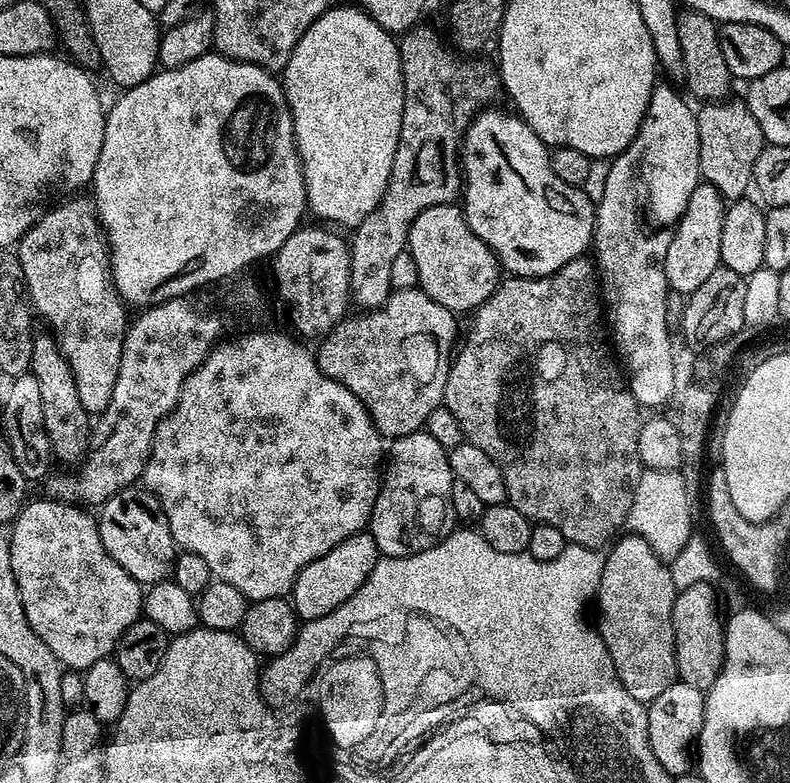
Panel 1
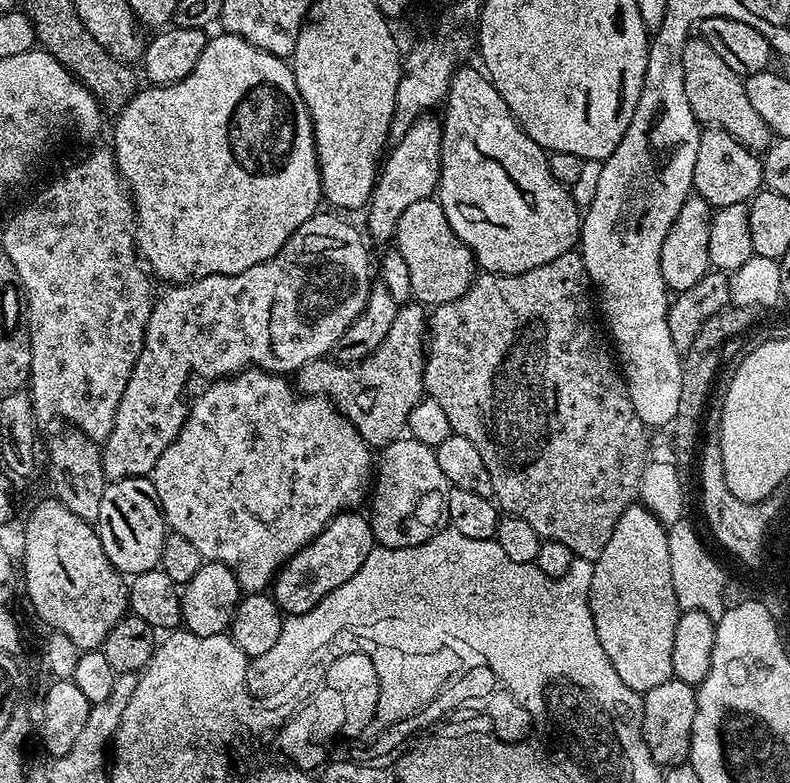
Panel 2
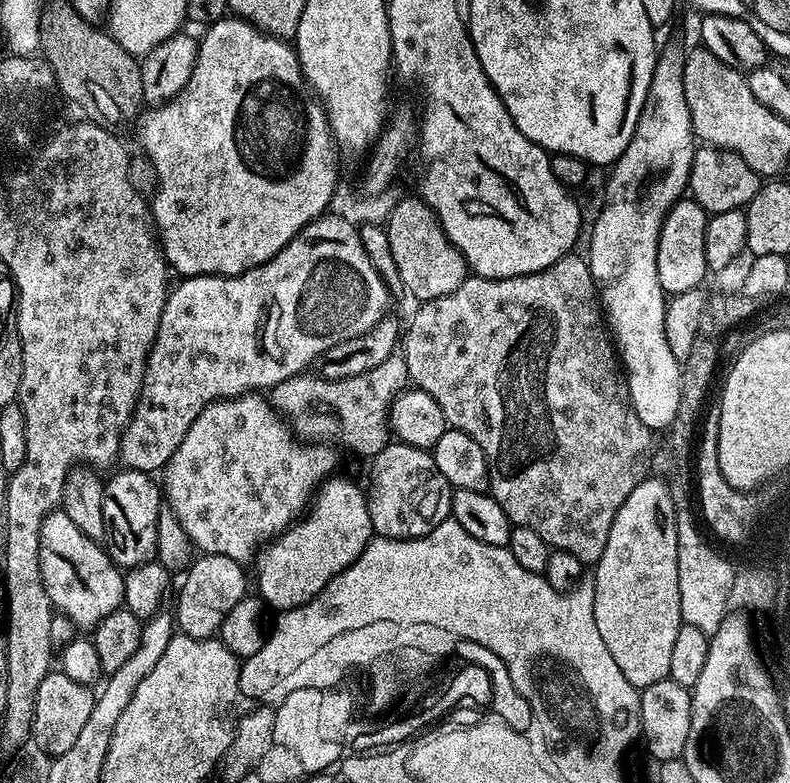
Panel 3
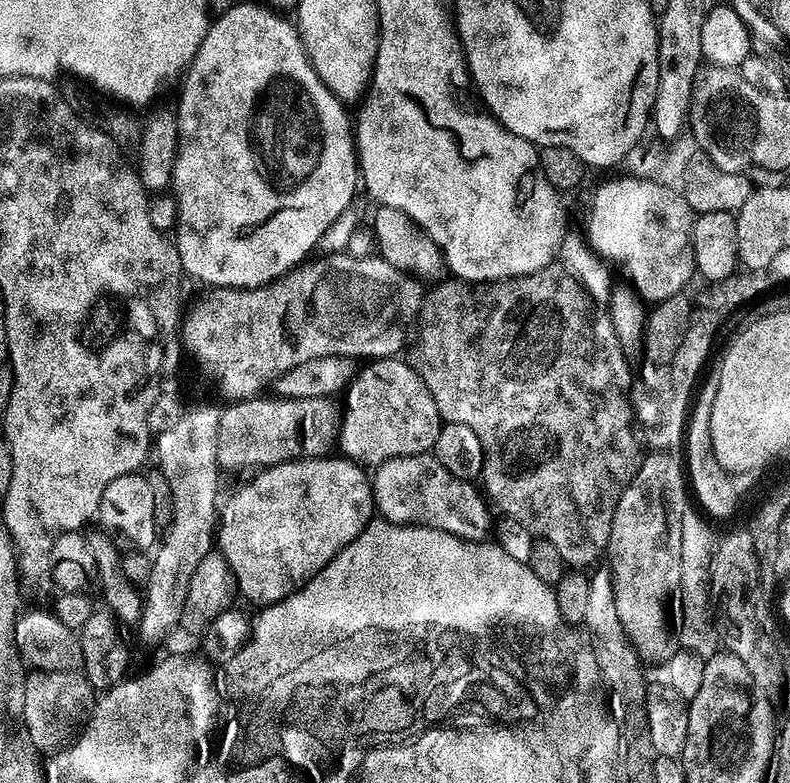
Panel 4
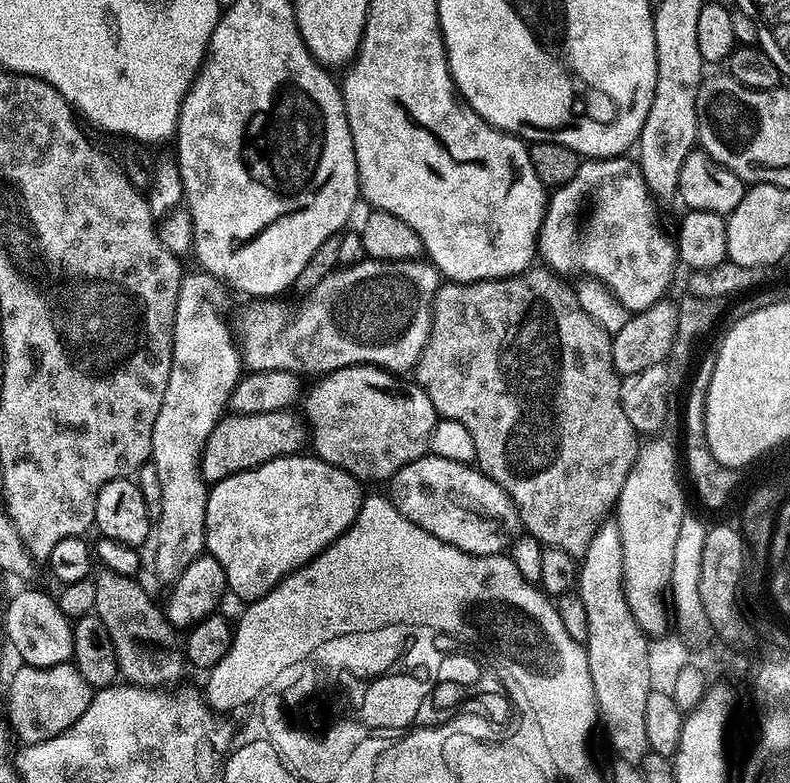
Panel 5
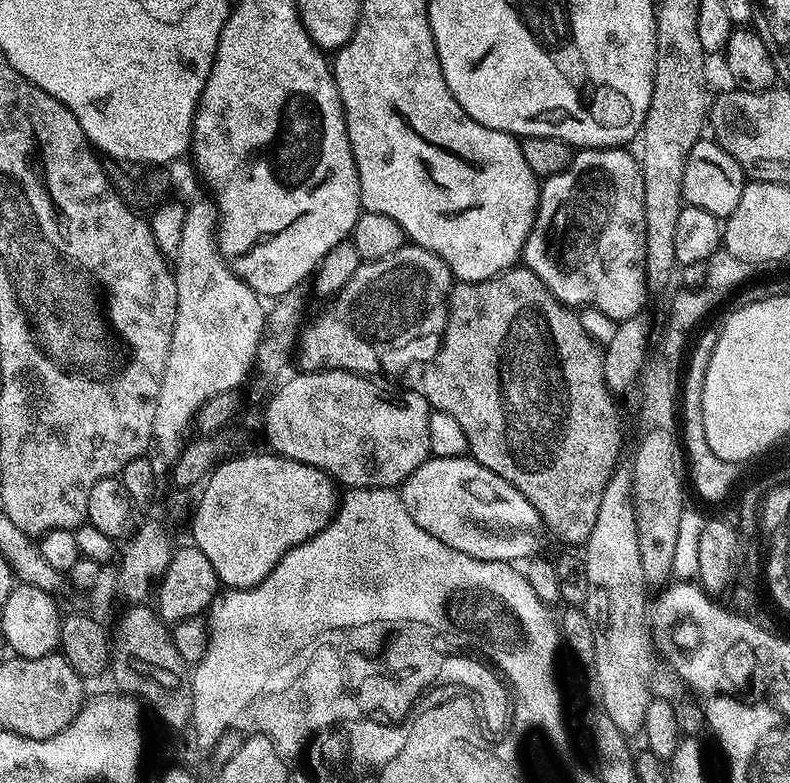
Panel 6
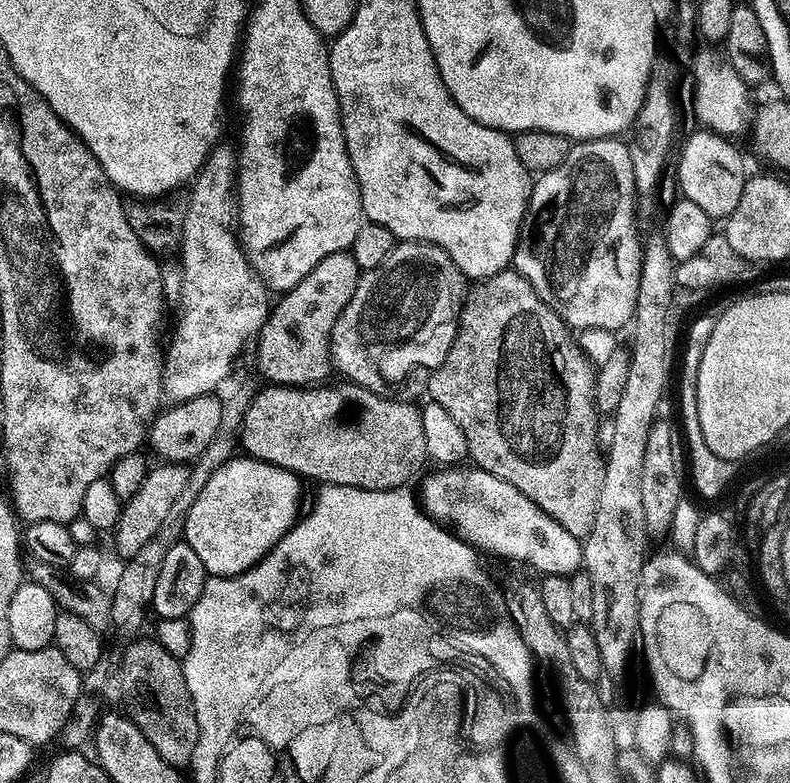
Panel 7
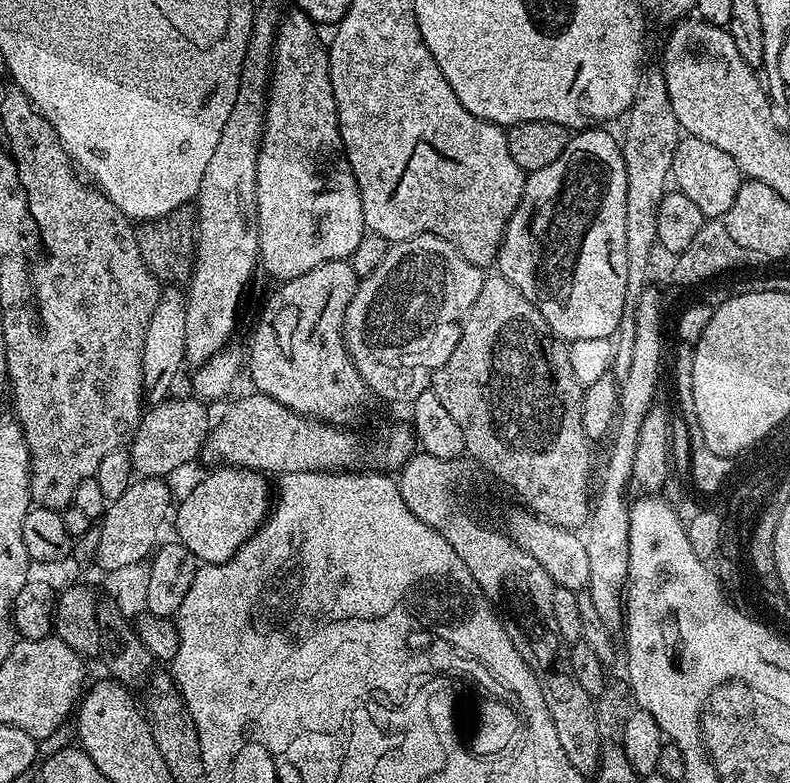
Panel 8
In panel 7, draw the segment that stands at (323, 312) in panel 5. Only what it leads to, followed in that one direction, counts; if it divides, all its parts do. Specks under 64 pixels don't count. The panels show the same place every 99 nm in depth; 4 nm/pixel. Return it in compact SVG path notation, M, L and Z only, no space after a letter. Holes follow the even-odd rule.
M406 240L397 243L390 250L390 254L386 254L386 258L382 258L382 262L378 262L378 266L361 271L360 281L350 298L350 302L346 302L342 314L338 314L338 318L332 327L330 343L330 359L333 369L337 373L340 371L344 375L341 377L345 381L362 386L371 392L383 393L385 391L384 380L388 384L400 384L411 374L412 368L425 368L425 370L437 368L446 358L446 354L456 337L456 322L460 306L464 303L465 291L466 277L458 270L456 263L448 257L446 250L442 250L433 244L424 244L421 240Z

